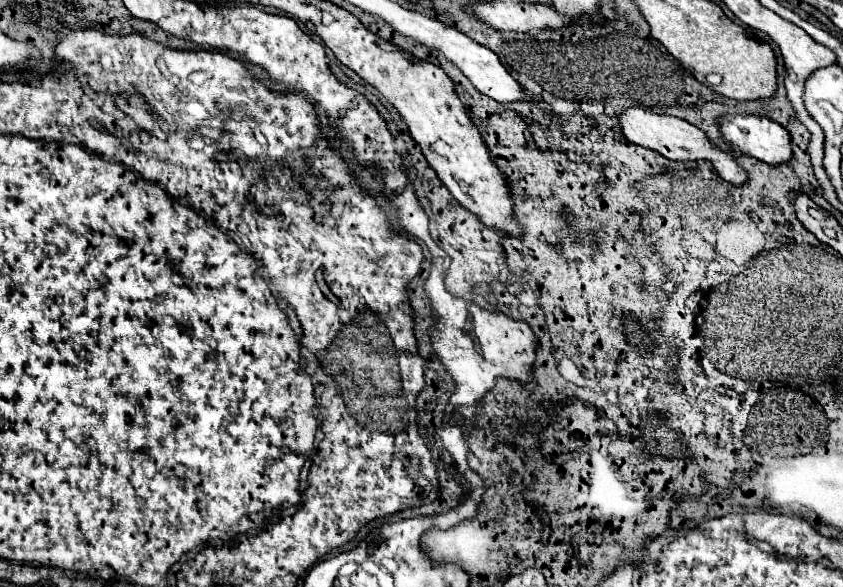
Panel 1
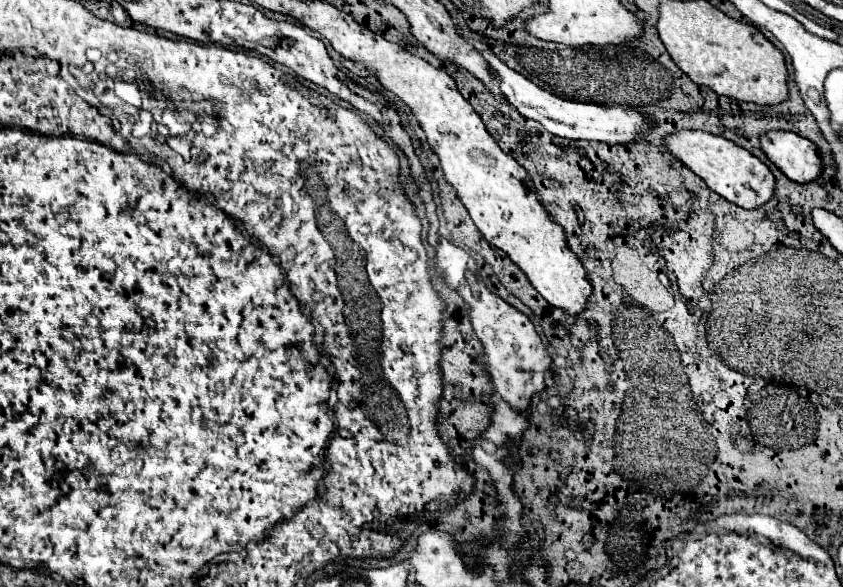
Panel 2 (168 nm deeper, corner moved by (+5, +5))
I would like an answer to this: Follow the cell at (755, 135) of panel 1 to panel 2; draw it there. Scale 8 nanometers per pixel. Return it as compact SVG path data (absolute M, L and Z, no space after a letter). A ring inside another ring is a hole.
M786 130L764 132L758 140L768 160L774 162L790 180L804 184L820 176L822 162L810 140Z

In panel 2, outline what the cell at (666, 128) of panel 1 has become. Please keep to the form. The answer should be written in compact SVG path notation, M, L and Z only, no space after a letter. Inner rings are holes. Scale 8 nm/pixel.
M676 130L664 136L664 148L682 164L686 164L692 172L696 172L696 176L700 176L708 184L708 188L742 208L752 210L772 198L774 176L768 166L752 156L748 150L722 136L714 136L702 130Z

